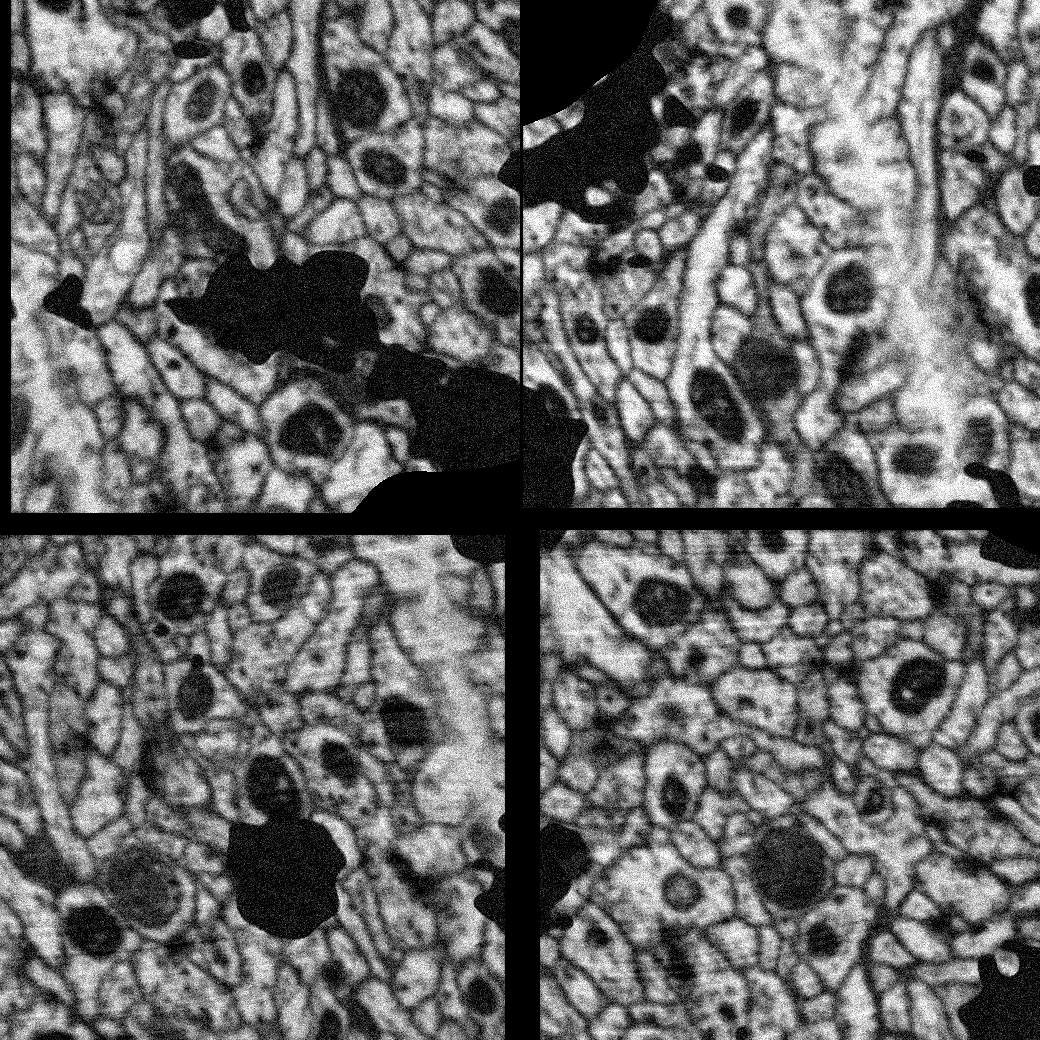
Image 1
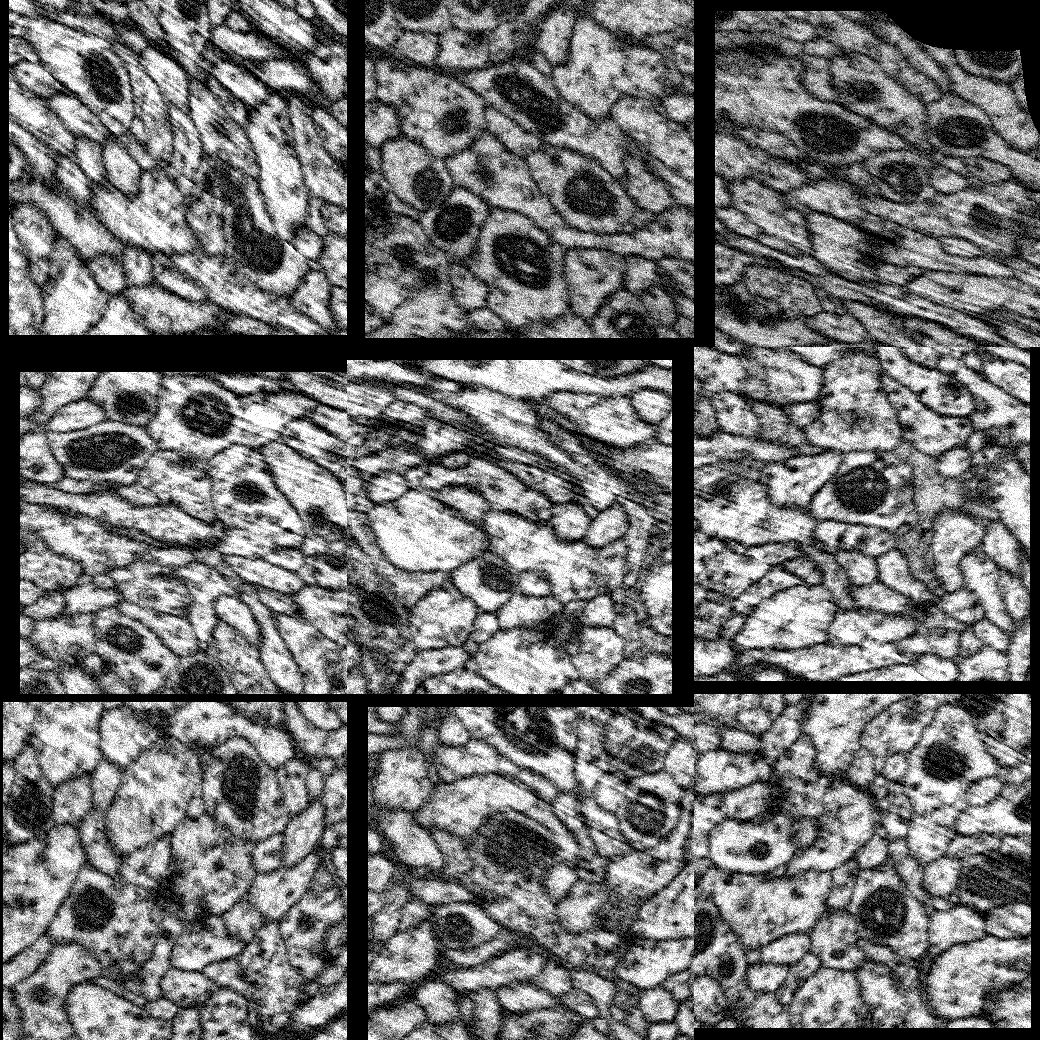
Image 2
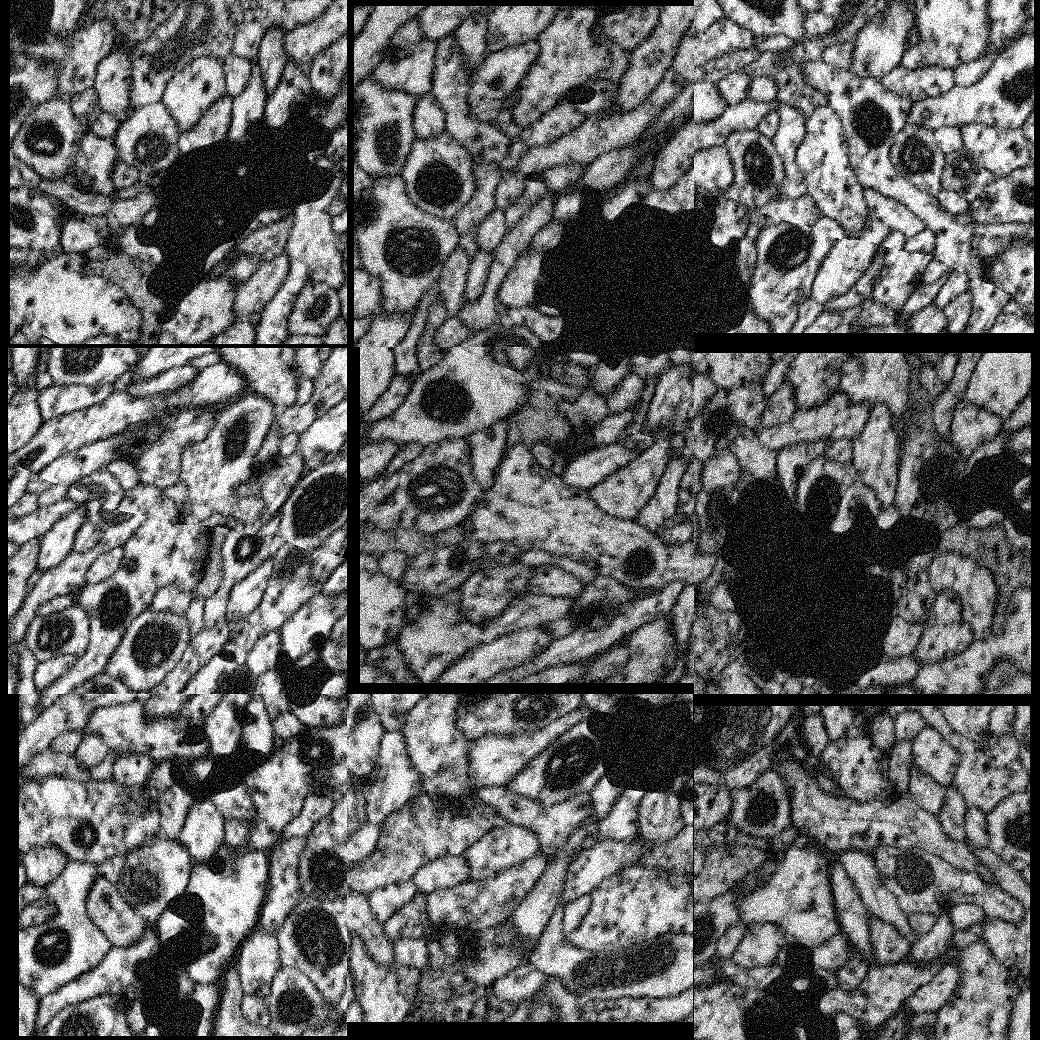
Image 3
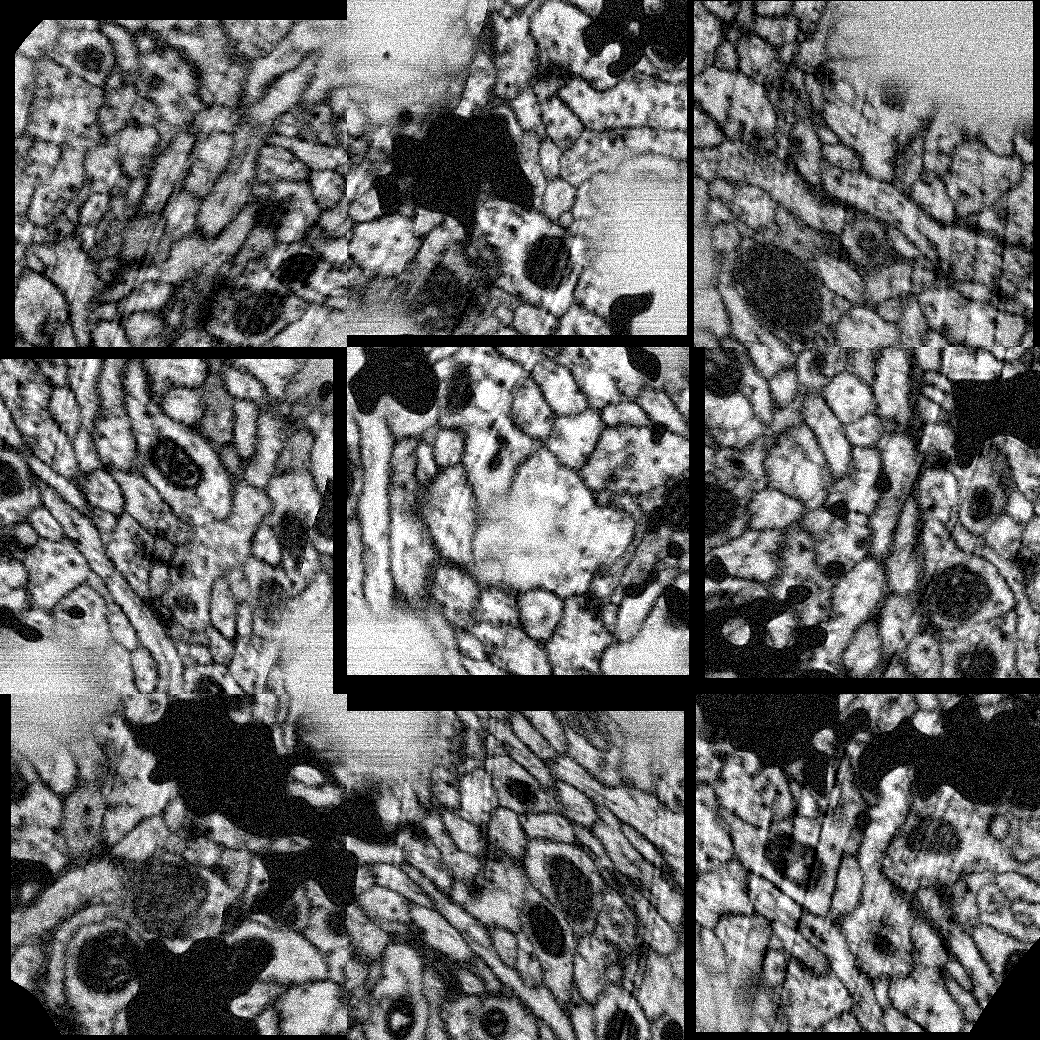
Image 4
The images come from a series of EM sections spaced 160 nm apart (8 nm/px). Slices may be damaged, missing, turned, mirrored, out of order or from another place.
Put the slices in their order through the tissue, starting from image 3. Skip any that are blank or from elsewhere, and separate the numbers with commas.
3, 2, 4, 1

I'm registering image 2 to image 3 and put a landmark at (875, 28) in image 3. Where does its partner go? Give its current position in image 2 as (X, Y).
(524, 900)

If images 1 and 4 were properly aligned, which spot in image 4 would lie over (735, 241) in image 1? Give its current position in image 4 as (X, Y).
(192, 304)

